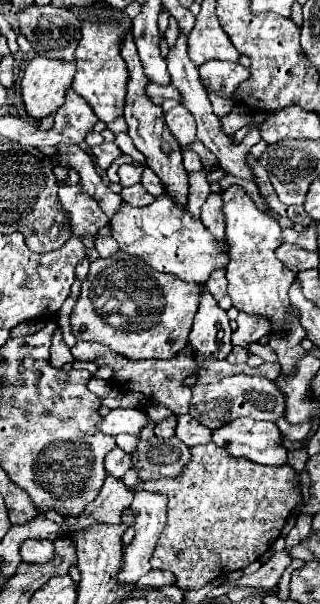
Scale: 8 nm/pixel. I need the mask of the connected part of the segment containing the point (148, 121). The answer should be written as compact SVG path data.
M131 33L121 43L121 57L125 59L127 69L129 69L125 115L123 115L125 121L127 121L127 125L129 125L129 131L127 133L133 139L135 147L147 157L147 167L151 167L161 177L167 193L179 205L185 205L185 201L187 201L187 171L185 171L183 161L181 161L181 145L173 137L173 133L169 133L169 127L165 125L165 119L163 119L163 109L159 105L155 105L147 97L147 93L145 93L145 87L147 87L149 79L143 73L143 65L141 65L139 57L137 57L137 47L135 47L135 41L133 41L133 35Z

